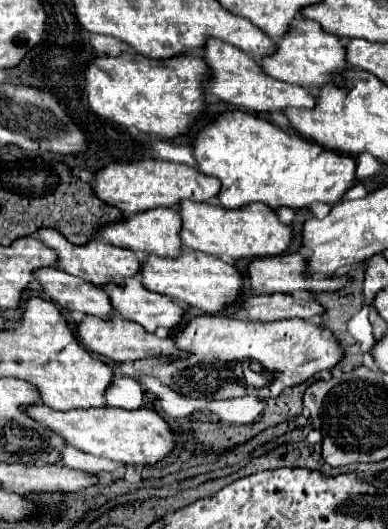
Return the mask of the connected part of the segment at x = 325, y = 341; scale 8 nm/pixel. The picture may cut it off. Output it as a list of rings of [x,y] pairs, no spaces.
[[[202,315],[194,317],[174,341],[182,351],[190,351],[192,355],[176,363],[172,359],[136,361],[134,369],[194,399],[232,399],[244,395],[278,397],[284,389],[300,385],[320,371],[330,371],[344,359],[344,349],[332,331],[302,319],[262,323],[224,315]]]

